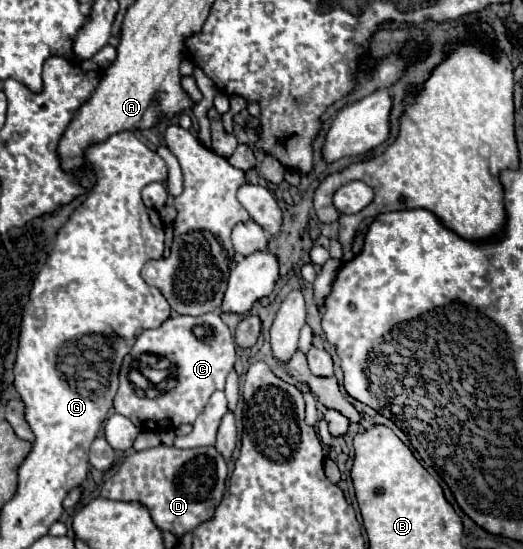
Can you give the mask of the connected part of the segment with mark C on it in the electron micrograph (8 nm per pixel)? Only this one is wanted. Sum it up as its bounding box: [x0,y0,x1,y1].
[114,313,236,431]

